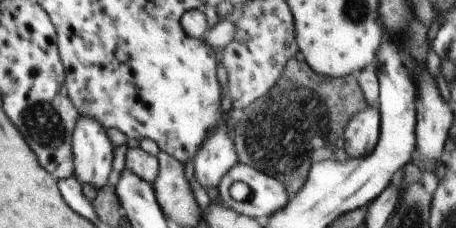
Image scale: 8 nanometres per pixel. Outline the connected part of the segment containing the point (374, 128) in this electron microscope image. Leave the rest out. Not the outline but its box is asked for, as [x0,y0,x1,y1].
[342,105,381,158]

